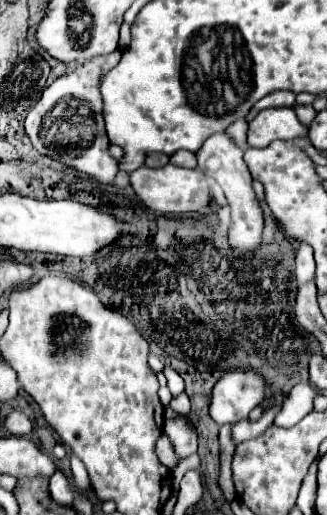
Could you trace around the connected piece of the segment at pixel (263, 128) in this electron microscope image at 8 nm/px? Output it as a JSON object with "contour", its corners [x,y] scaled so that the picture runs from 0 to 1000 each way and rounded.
{"contour":[[[820,210],[765,237],[758,283],[813,287],[838,272],[899,272],[936,260],[942,249],[911,233],[893,210]]]}

